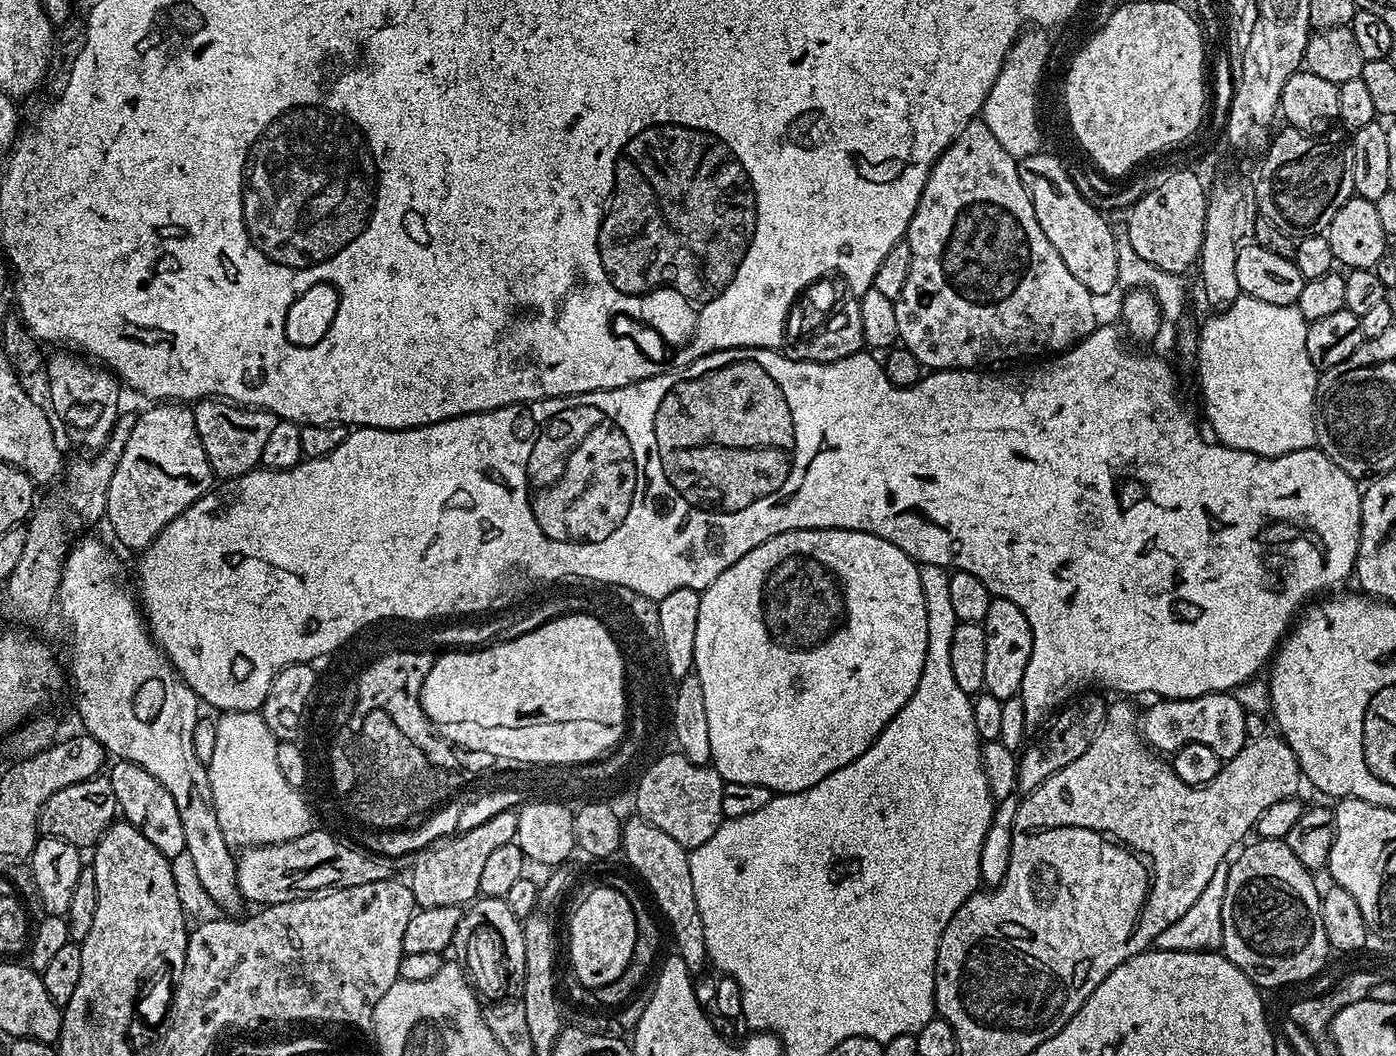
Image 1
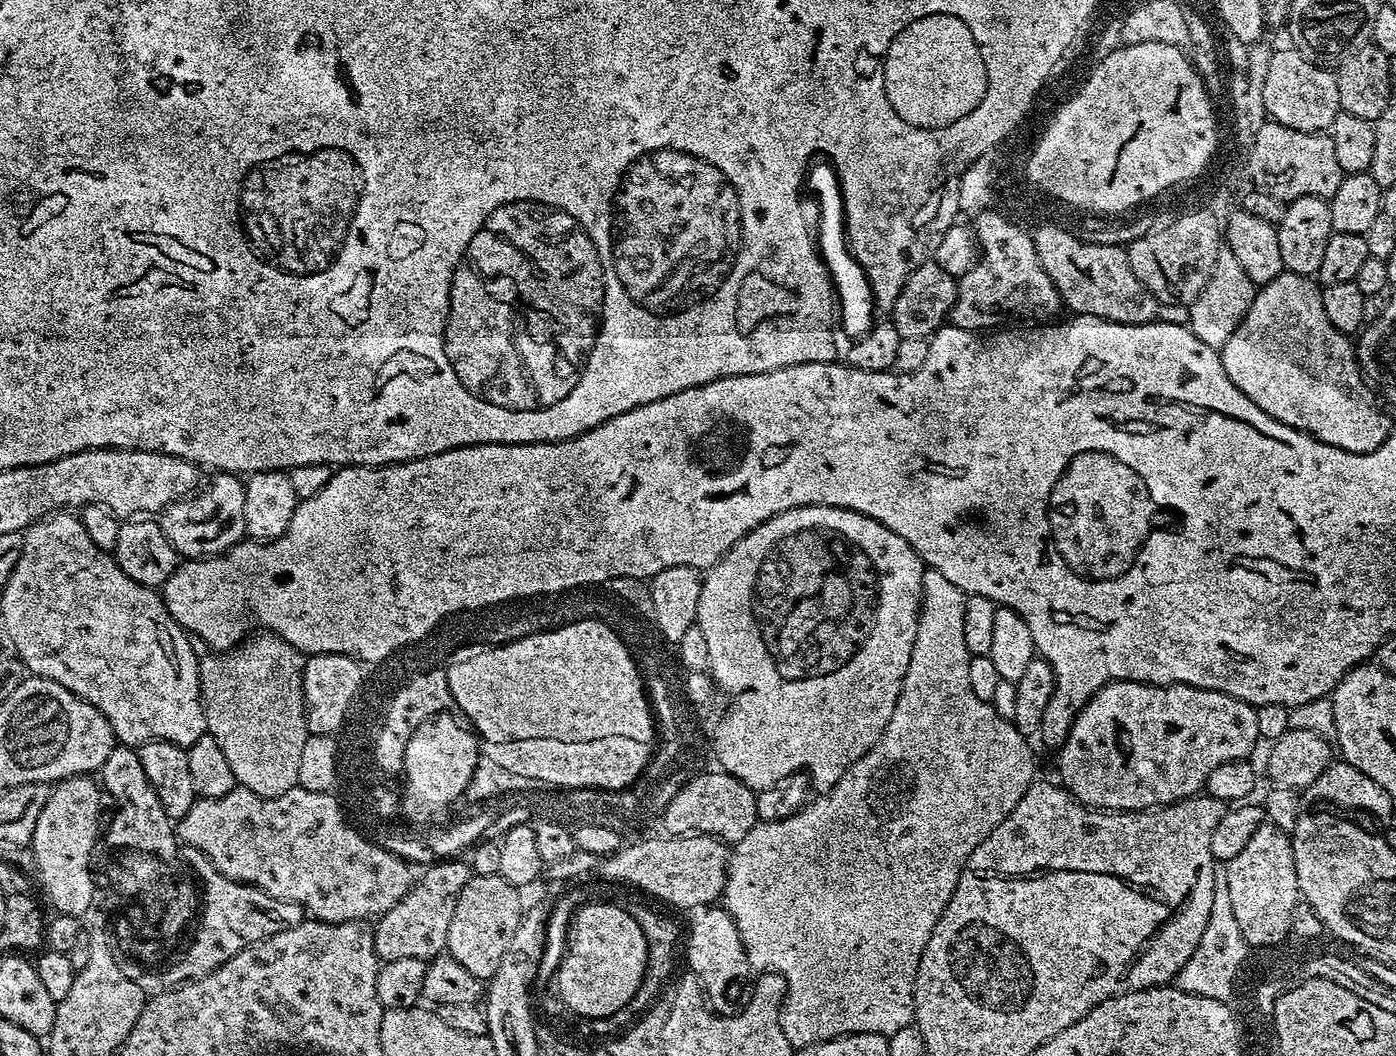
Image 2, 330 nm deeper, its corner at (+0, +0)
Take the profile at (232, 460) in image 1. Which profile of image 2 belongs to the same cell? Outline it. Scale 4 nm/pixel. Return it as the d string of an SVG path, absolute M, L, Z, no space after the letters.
M216 472L213 477L204 489L201 487L195 494L169 504L159 517L162 534L166 534L170 546L174 546L177 557L184 560L206 560L211 556L223 556L245 535L245 481L231 472Z

